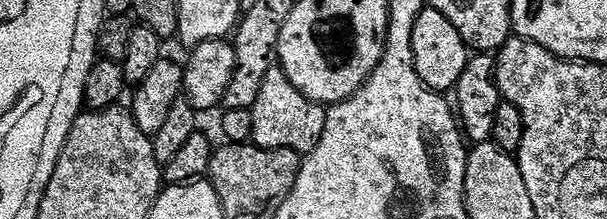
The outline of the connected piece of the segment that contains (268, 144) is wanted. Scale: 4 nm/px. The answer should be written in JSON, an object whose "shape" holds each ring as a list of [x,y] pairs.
{"shape":[[[272,65],[262,75],[256,104],[250,109],[254,117],[252,143],[262,151],[312,152],[322,134],[322,115],[320,119],[316,107],[315,102],[305,100],[303,93],[296,90],[279,66]]]}

